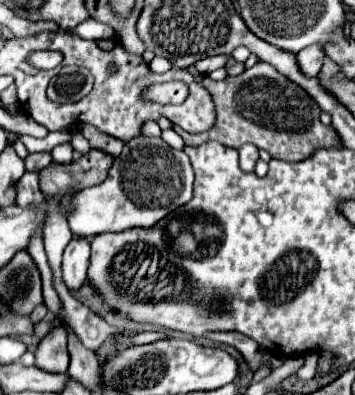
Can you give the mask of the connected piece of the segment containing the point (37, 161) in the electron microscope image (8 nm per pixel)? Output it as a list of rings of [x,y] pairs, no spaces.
[[[35,152],[35,154],[29,154],[25,158],[25,168],[31,170],[31,172],[39,172],[43,170],[45,166],[49,166],[53,162],[53,156],[51,152]]]

